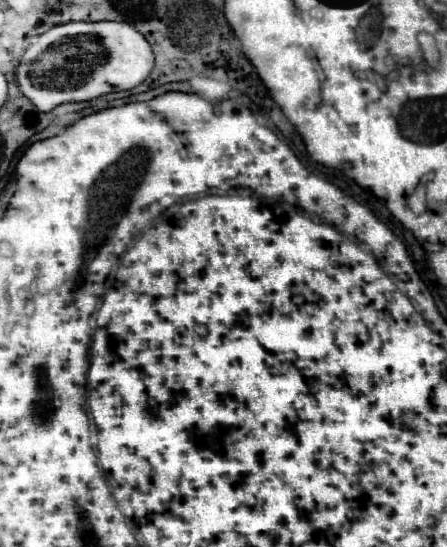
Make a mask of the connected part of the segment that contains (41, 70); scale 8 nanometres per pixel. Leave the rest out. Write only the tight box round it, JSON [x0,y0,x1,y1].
[16,22,154,112]

